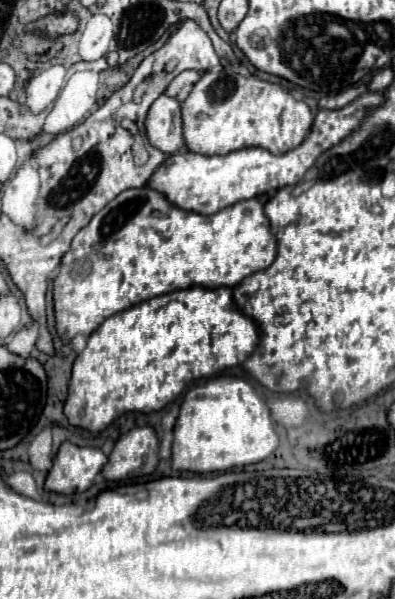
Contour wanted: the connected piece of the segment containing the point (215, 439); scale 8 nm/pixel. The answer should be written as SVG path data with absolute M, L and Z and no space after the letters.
M220 376L198 382L184 394L174 426L172 470L224 472L228 468L256 464L278 446L274 422L266 402L250 381L238 376Z

